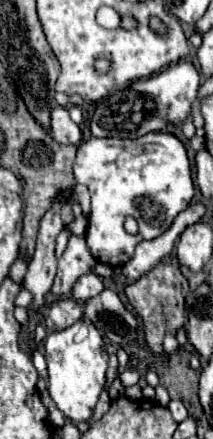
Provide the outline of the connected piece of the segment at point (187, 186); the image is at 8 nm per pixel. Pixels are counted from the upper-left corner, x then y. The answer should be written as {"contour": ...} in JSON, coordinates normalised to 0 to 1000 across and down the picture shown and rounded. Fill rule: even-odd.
{"contour":[[[695,303],[629,321],[610,321],[610,317],[554,321],[563,349],[535,367],[507,367],[516,326],[535,326],[535,321],[460,317],[460,312],[394,321],[366,335],[366,349],[347,362],[347,408],[357,408],[357,417],[404,421],[423,435],[423,449],[432,449],[432,481],[413,490],[413,522],[404,522],[404,554],[413,554],[423,576],[441,581],[441,590],[460,599],[488,599],[516,608],[563,608],[563,604],[582,604],[582,595],[601,595],[620,585],[648,549],[723,544],[723,540],[761,535],[808,513],[817,494],[883,472],[883,462],[911,449],[911,417],[901,417],[901,399],[892,399],[892,367],[883,367],[873,339],[798,303]],[[592,490],[620,490],[648,499],[648,513],[657,513],[648,535],[601,535],[582,526]]]}

